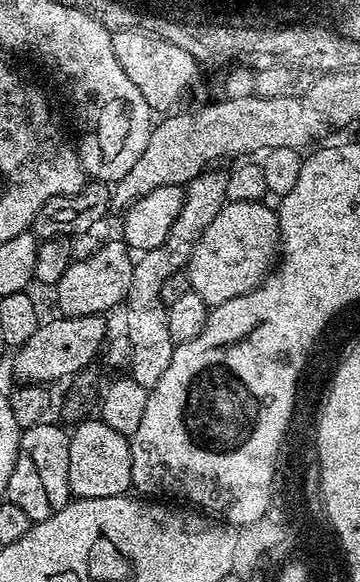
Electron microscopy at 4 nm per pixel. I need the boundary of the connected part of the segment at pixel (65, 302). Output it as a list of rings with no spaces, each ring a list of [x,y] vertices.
[[[116,239],[109,245],[101,247],[97,253],[92,253],[89,257],[73,260],[72,266],[62,275],[62,279],[54,286],[56,293],[56,305],[60,308],[59,312],[65,317],[95,317],[107,314],[107,309],[112,309],[116,304],[123,302],[130,291],[130,275],[134,264],[133,254],[130,252],[123,240]]]

